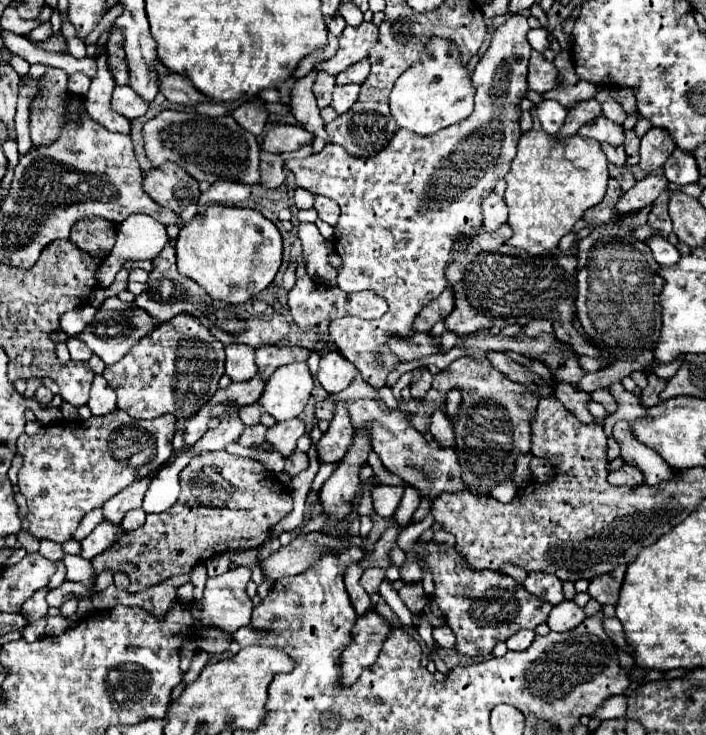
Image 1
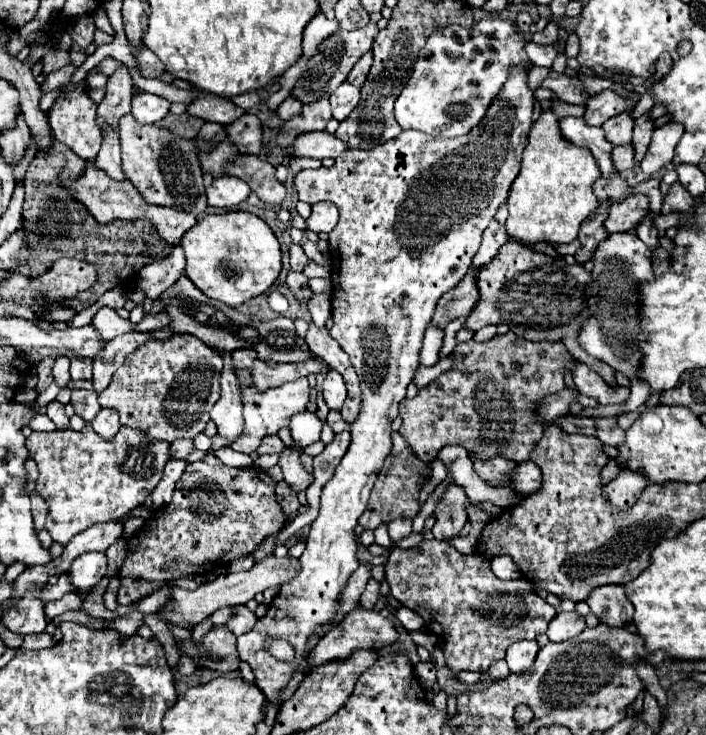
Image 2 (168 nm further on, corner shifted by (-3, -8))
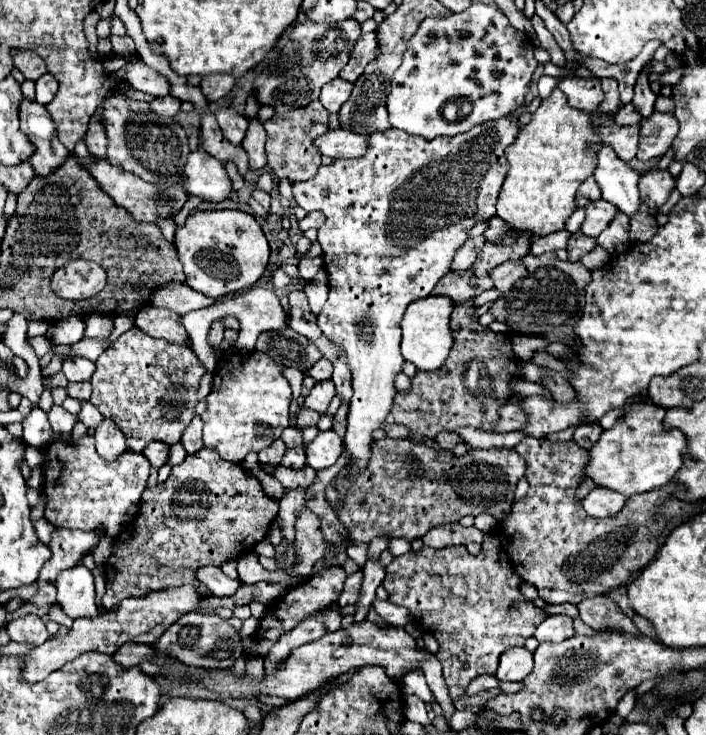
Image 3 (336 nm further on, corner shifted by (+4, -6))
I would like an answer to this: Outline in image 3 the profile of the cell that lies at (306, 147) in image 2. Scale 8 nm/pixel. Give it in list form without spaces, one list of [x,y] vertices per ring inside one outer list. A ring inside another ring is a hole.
[[[336,129],[318,137],[314,145],[322,151],[322,155],[328,155],[334,159],[356,159],[366,153],[368,137],[348,129]]]

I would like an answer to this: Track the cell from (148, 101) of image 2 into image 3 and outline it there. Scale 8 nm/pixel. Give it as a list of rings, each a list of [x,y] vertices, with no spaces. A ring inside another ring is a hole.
[[[166,95],[166,97],[158,97],[158,99],[154,99],[152,103],[150,103],[150,107],[152,107],[152,111],[154,113],[158,113],[158,115],[162,115],[162,117],[174,117],[178,111],[180,111],[180,99],[176,99],[176,97],[172,97],[172,95]]]

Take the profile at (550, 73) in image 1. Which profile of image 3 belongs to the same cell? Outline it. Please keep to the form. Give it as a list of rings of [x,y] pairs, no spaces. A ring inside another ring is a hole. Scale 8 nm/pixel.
[[[562,77],[558,81],[558,89],[564,91],[564,95],[568,97],[568,103],[574,109],[586,111],[586,113],[596,113],[598,105],[602,103],[604,95],[600,89],[600,79],[568,79]]]

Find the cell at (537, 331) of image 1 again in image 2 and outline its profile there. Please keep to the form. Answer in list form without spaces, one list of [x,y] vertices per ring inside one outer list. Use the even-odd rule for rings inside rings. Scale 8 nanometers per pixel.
[[[513,331],[505,335],[495,335],[491,341],[491,349],[455,349],[455,365],[437,377],[427,387],[419,389],[413,399],[401,401],[399,415],[403,425],[399,433],[411,445],[411,449],[421,457],[421,461],[433,461],[443,447],[443,443],[463,445],[473,457],[487,461],[497,455],[511,459],[515,463],[529,461],[529,453],[535,449],[533,441],[541,439],[541,433],[547,425],[541,425],[537,417],[533,417],[533,405],[543,401],[551,393],[559,393],[565,389],[565,373],[573,373],[577,361],[569,355],[563,343],[557,341],[527,341],[517,337]]]

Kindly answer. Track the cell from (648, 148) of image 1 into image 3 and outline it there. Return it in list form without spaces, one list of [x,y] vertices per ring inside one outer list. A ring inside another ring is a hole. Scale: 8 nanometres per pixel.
[[[654,111],[654,115],[650,115],[650,119],[644,119],[640,125],[640,141],[636,157],[640,161],[662,157],[670,149],[676,133],[678,121],[674,119],[674,115]]]

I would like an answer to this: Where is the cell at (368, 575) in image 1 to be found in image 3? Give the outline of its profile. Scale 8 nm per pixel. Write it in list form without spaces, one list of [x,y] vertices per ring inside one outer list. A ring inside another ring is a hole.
[[[360,571],[348,575],[348,579],[346,579],[346,583],[344,583],[344,591],[342,591],[338,603],[340,603],[342,607],[344,607],[344,605],[354,605],[356,599],[358,599],[358,595],[360,595],[360,585],[362,585],[362,573],[360,573]]]

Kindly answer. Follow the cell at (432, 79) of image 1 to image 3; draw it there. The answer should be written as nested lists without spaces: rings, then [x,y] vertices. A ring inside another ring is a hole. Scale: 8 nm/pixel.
[[[474,3],[462,13],[452,13],[442,19],[424,19],[402,55],[402,65],[394,71],[390,79],[390,93],[386,97],[390,125],[430,141],[436,137],[454,137],[470,131],[480,123],[502,119],[514,113],[518,107],[524,105],[532,73],[538,67],[532,51],[534,45],[530,37],[522,31],[516,31],[510,25],[508,17],[490,5]],[[462,99],[472,103],[472,113],[468,117],[460,117],[458,121],[446,121],[442,115],[444,105]]]

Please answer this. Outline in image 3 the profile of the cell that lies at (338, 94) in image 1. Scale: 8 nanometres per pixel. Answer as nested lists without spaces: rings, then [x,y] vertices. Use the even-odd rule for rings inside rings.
[[[334,79],[334,81],[330,81],[324,89],[322,89],[322,93],[320,93],[320,103],[326,107],[326,111],[328,113],[338,113],[340,111],[340,107],[342,107],[342,103],[346,103],[346,99],[350,97],[350,93],[352,93],[352,83],[350,81],[344,81],[344,79]]]

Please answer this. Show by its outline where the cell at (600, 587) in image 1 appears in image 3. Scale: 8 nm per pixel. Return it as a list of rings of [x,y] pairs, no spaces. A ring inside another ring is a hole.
[[[598,595],[598,597],[590,597],[584,599],[582,603],[578,603],[578,615],[580,619],[592,627],[592,629],[604,629],[604,627],[620,627],[626,633],[632,635],[642,635],[636,625],[632,623],[632,619],[628,619],[610,599],[608,595]]]

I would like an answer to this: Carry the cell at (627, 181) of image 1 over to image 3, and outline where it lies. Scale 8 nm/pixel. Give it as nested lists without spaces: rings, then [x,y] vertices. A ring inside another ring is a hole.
[[[590,177],[590,179],[586,179],[584,183],[582,183],[582,187],[578,189],[578,193],[582,195],[582,197],[586,197],[586,199],[598,199],[600,197],[600,187],[598,187],[598,183],[596,183],[596,179],[594,177]]]

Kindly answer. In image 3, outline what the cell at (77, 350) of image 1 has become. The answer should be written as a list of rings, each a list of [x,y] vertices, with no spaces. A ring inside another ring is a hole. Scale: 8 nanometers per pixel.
[[[82,357],[68,359],[68,361],[64,361],[64,365],[62,365],[62,373],[66,375],[66,379],[68,379],[68,381],[76,381],[76,383],[90,381],[94,369],[96,369],[96,367],[94,367],[94,361],[82,359]]]

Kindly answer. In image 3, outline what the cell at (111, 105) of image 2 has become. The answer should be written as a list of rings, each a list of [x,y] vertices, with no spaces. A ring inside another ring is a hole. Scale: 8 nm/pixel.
[[[94,115],[90,119],[90,125],[88,125],[88,131],[86,131],[86,147],[90,151],[90,155],[94,155],[94,159],[104,159],[106,155],[106,133],[104,133],[104,125],[100,123],[100,119]]]

